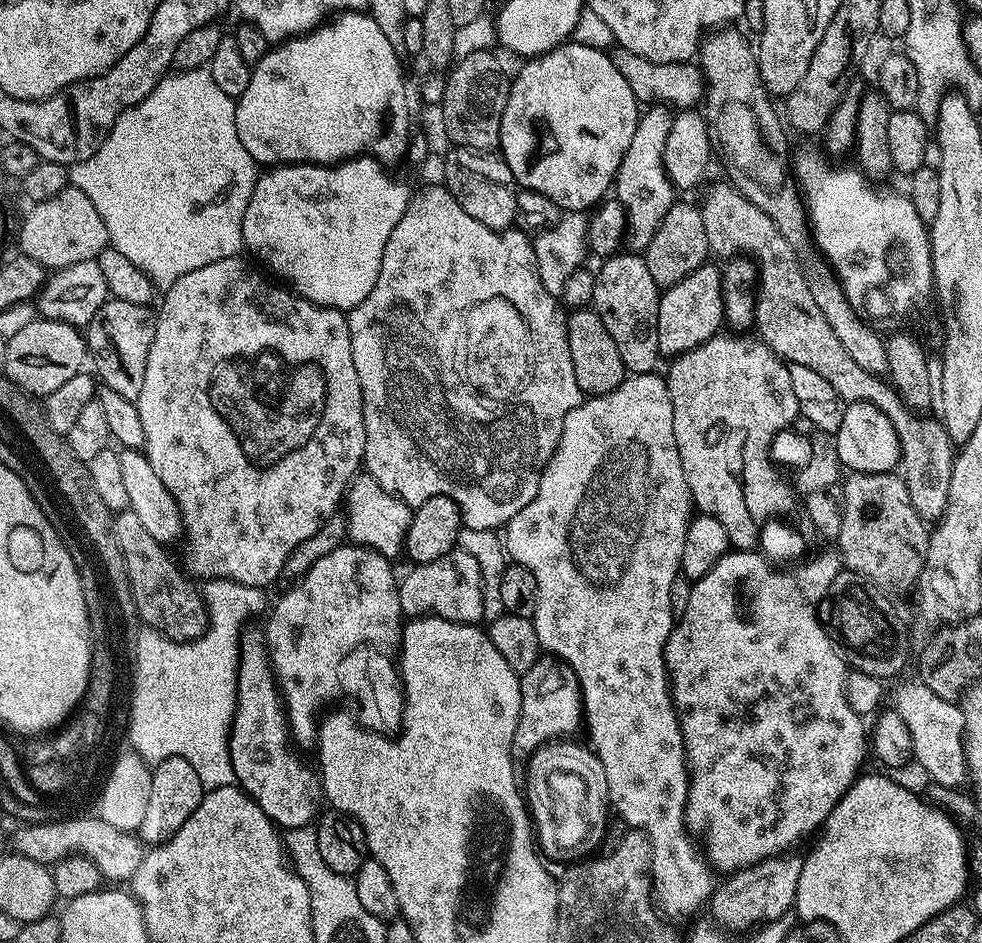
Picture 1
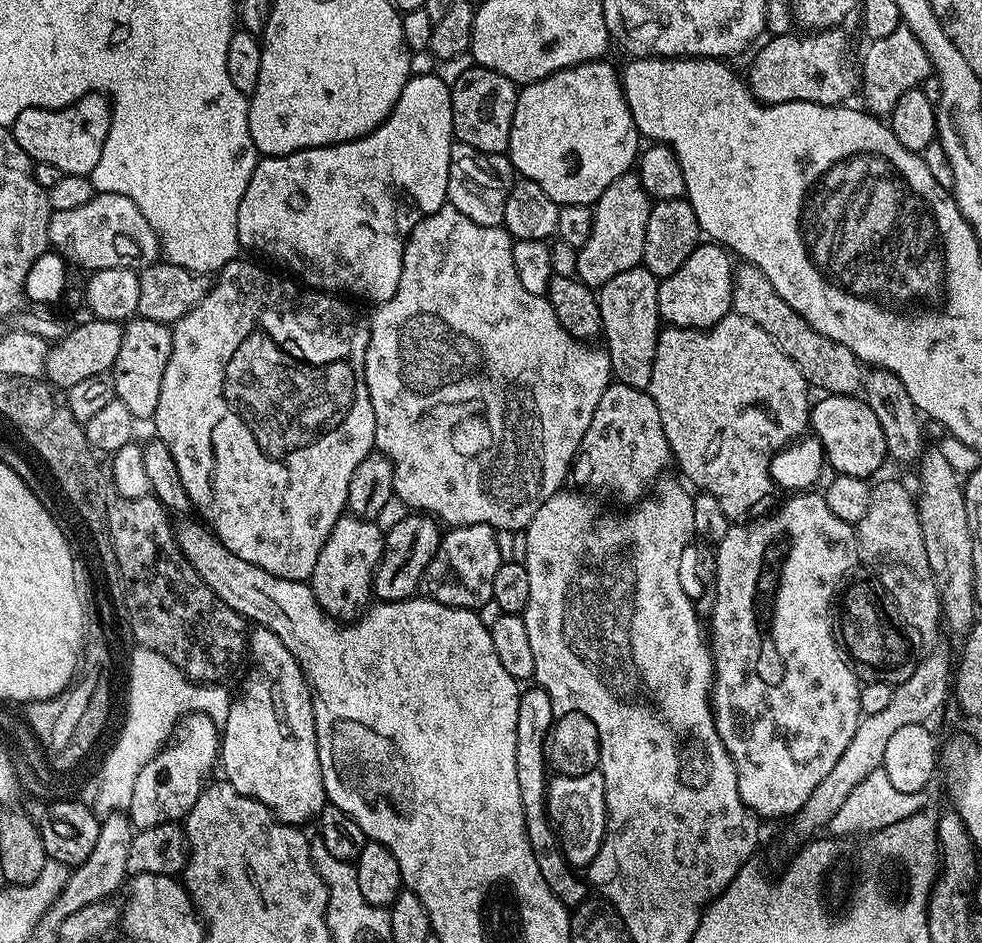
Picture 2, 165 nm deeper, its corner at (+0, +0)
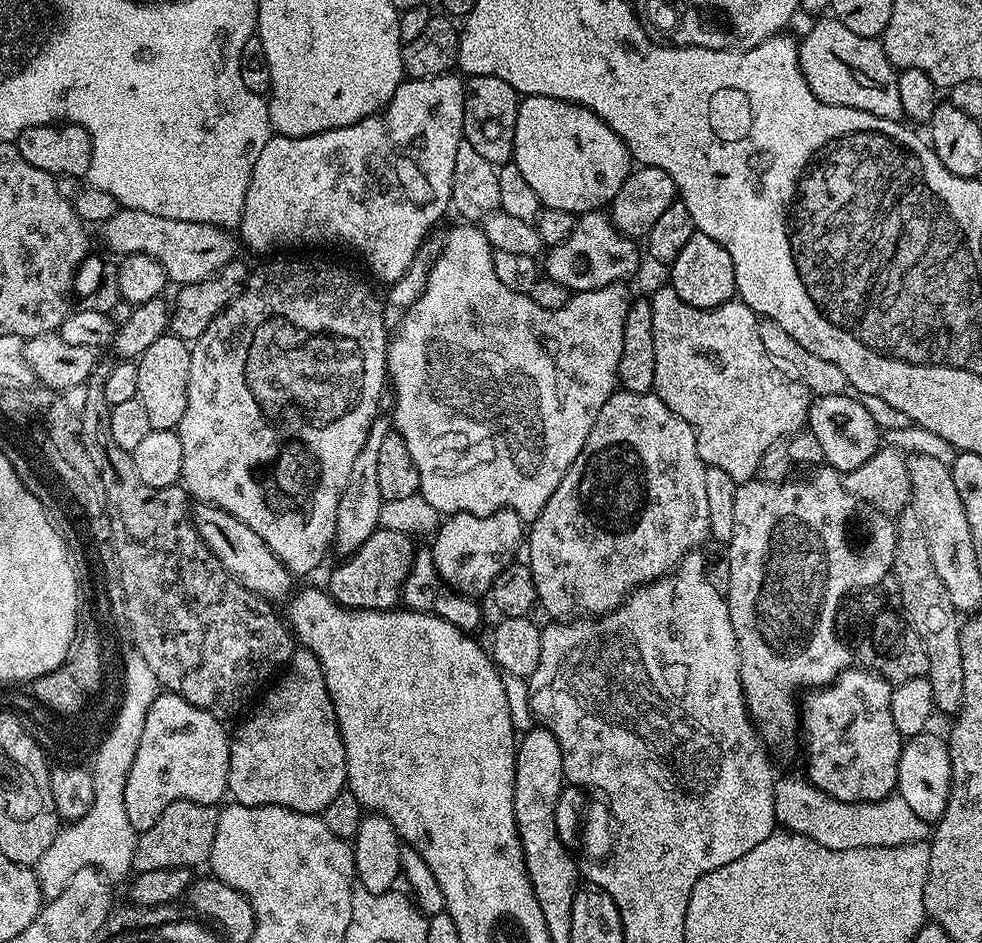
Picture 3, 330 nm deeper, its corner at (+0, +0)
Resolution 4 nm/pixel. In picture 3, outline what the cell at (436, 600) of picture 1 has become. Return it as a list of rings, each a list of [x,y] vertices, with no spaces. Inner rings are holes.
[[[502,511],[495,512],[489,516],[479,516],[478,514],[466,514],[465,512],[453,512],[447,517],[448,520],[439,525],[434,533],[436,541],[430,545],[432,561],[436,567],[441,581],[451,591],[460,593],[461,596],[471,596],[480,598],[480,595],[491,593],[494,578],[502,574],[502,570],[507,564],[513,563],[517,559],[516,551],[521,551],[522,541],[526,536],[526,528],[517,512]]]

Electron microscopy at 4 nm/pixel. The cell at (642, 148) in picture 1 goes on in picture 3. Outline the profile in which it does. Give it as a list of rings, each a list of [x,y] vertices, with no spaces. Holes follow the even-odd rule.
[[[600,210],[585,212],[577,219],[567,241],[547,249],[542,268],[551,280],[566,286],[569,293],[598,290],[602,286],[627,281],[627,276],[640,264],[640,252],[636,244],[633,237],[623,236],[613,226],[611,215]]]

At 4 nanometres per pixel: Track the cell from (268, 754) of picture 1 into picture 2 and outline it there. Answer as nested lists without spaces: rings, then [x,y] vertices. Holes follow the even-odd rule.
[[[256,626],[247,633],[246,660],[249,660],[249,662],[252,663],[252,669],[245,674],[244,681],[240,684],[240,693],[238,693],[237,696],[235,693],[235,695],[231,697],[228,705],[228,713],[222,722],[222,731],[220,732],[218,764],[221,769],[224,767],[223,779],[230,786],[234,786],[234,790],[238,790],[238,794],[242,794],[246,798],[254,798],[258,802],[262,802],[262,806],[266,806],[270,809],[273,816],[275,816],[281,824],[304,826],[304,823],[306,823],[307,820],[315,821],[317,817],[319,817],[319,814],[321,810],[323,810],[326,803],[324,787],[322,786],[322,766],[318,762],[318,746],[316,745],[316,735],[314,734],[312,690],[308,687],[308,681],[305,680],[302,670],[294,658],[294,654],[290,654],[290,650],[286,650],[286,646],[282,646],[282,642],[278,642],[278,638],[274,638],[274,634],[270,634],[270,630]]]

